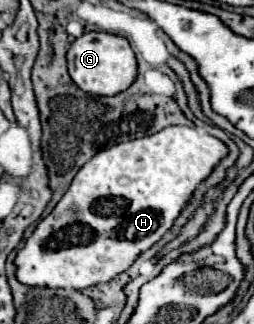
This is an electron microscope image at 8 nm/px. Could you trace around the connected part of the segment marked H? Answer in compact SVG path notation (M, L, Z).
M164 127L162 131L112 145L98 151L72 179L68 191L58 201L54 211L44 217L32 237L28 237L24 249L18 251L16 279L30 287L50 287L50 289L86 289L96 283L110 281L118 273L130 269L134 259L152 247L166 231L172 227L174 217L180 215L182 207L188 203L192 191L202 179L206 179L216 163L228 153L226 145L194 127Z

